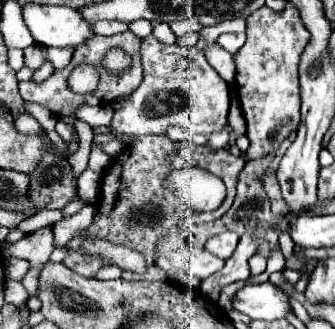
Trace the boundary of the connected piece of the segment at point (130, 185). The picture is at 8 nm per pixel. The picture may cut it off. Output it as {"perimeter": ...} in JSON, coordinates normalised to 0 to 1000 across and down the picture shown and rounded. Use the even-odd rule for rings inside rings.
{"perimeter":[[[430,413],[418,432],[400,438],[400,450],[376,450],[316,517],[310,541],[304,541],[304,602],[293,620],[293,644],[287,663],[275,675],[275,687],[251,705],[269,717],[322,717],[322,729],[334,736],[334,717],[358,717],[358,742],[376,754],[400,754],[412,766],[430,766],[436,784],[436,827],[430,833],[382,833],[382,851],[496,851],[496,827],[484,815],[472,815],[460,802],[460,760],[472,748],[472,729],[484,729],[501,705],[525,699],[531,687],[531,638],[525,620],[507,620],[501,602],[490,596],[490,541],[531,511],[561,511],[561,505],[597,505],[615,511],[621,523],[633,523],[639,535],[663,541],[663,553],[675,559],[675,590],[704,590],[704,541],[716,529],[716,517],[728,511],[728,480],[693,474],[681,456],[657,450],[657,456],[633,456],[621,444],[579,444],[573,432],[513,432],[496,413]]]}

